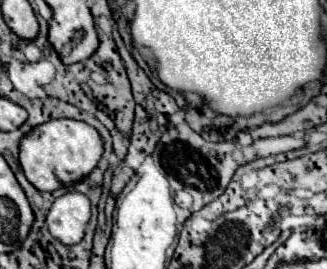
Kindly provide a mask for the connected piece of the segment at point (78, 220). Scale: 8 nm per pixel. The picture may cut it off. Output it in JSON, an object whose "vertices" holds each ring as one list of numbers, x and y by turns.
{"vertices":[[67,192,53,202,47,214,47,228,59,242,77,244,85,234,89,218,89,198,81,192]]}

